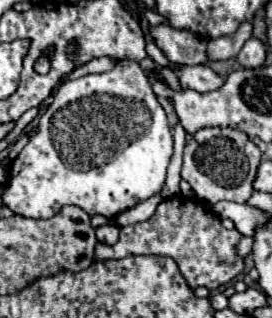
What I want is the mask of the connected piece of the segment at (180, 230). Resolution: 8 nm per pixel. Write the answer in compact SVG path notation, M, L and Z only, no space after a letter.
M173 197L159 203L155 215L143 223L121 227L121 237L115 245L97 243L95 261L125 259L127 255L165 255L175 259L189 287L205 285L209 291L231 283L243 271L243 259L237 255L235 245L241 233L229 231L221 225L217 213L193 197Z

